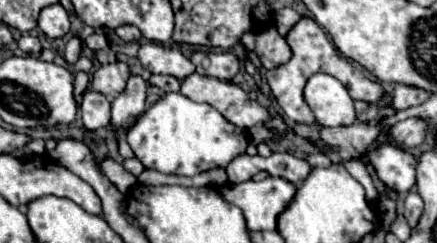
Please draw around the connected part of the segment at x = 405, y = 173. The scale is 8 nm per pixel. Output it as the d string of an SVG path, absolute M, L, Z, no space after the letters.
M396 143L376 145L366 153L368 163L374 165L378 177L398 193L410 191L416 183L416 159L412 153L396 147Z

